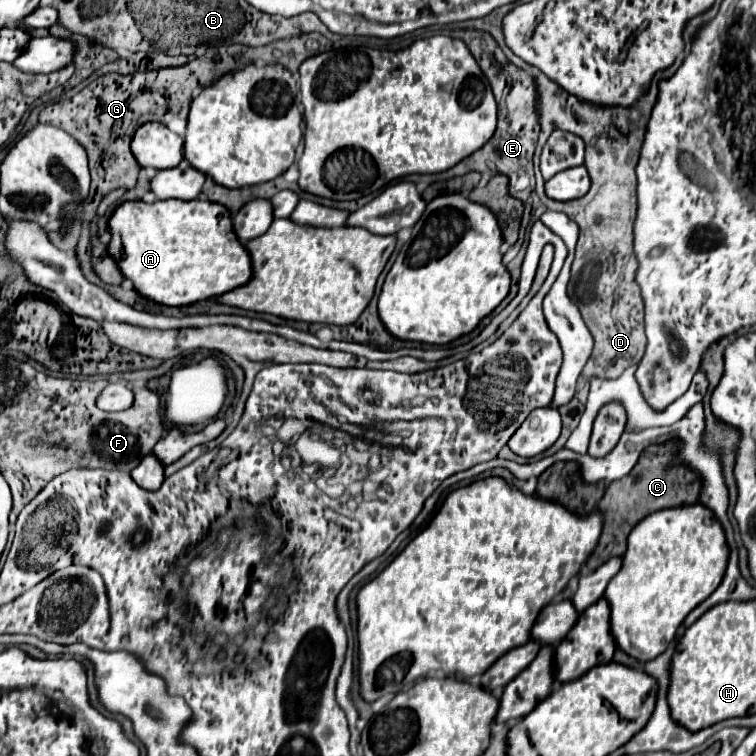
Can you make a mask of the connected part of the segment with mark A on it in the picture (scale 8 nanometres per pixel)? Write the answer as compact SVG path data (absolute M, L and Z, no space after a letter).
M141 200L125 202L113 212L109 230L113 234L109 242L109 254L117 260L123 276L133 280L139 294L159 304L185 306L215 298L229 290L245 286L253 274L249 252L233 232L233 218L229 210L211 200L159 200L153 204Z

